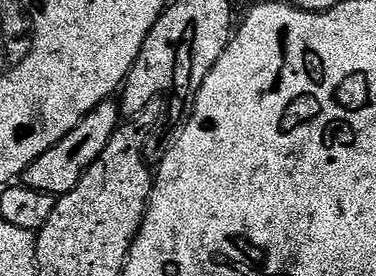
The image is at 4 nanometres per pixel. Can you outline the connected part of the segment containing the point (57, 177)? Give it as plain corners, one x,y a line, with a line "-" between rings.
112,99
103,101
101,105
94,107
94,111
87,113
82,119
82,123
78,123
78,127
74,127
74,131
70,131
58,143
54,143
54,147
50,147
50,151
38,155
38,159
34,159
34,163
30,163
30,167
26,167
22,184
27,189
50,193
57,199
63,197
65,193
78,187
78,183
84,178
86,171
98,159
98,155
102,155
102,151
106,151
110,139
121,124
122,114
119,104

